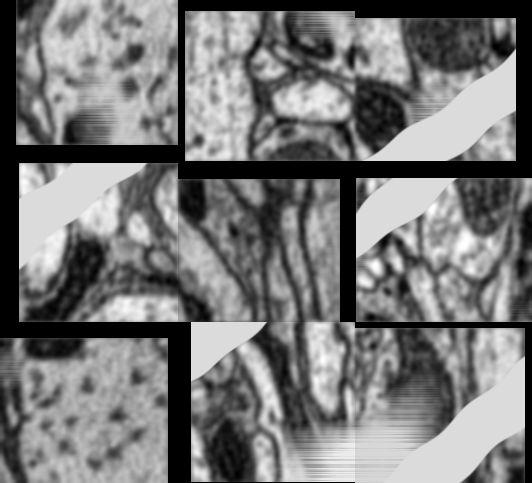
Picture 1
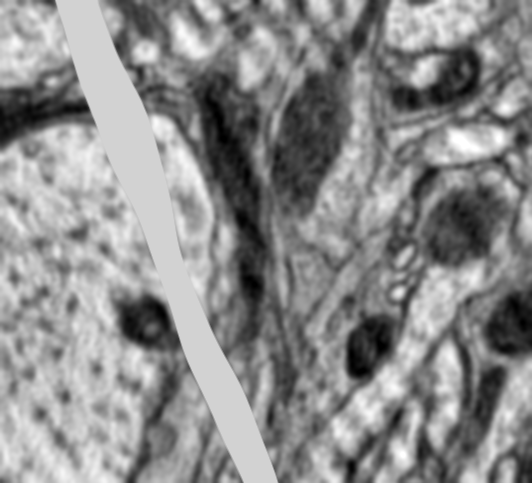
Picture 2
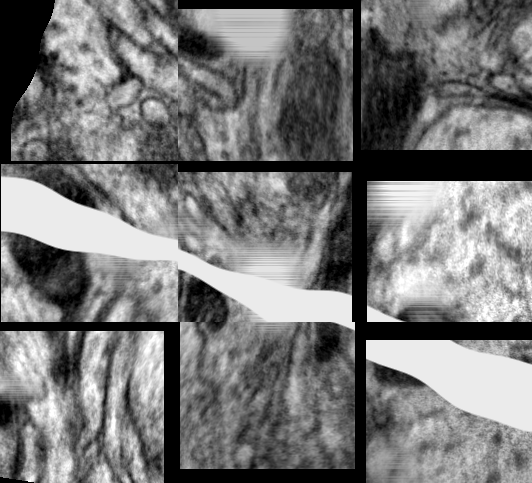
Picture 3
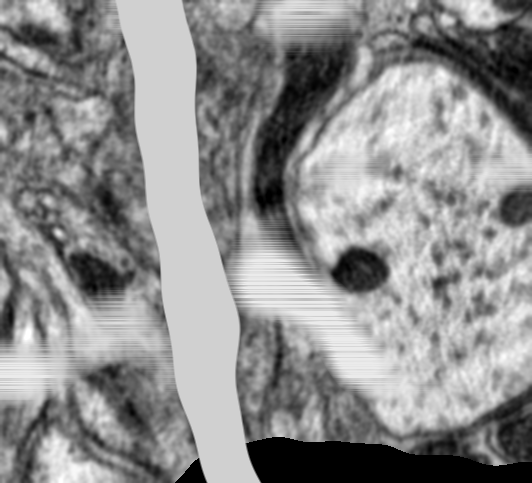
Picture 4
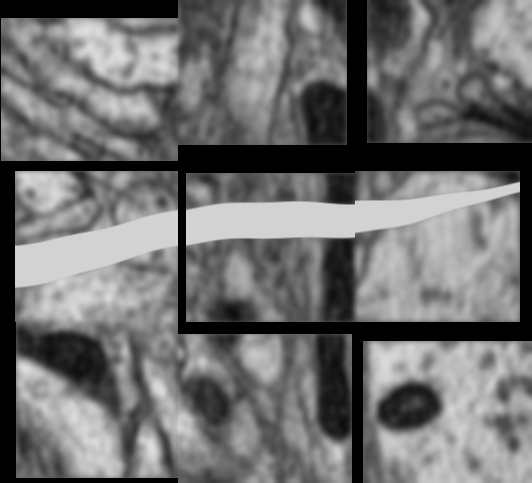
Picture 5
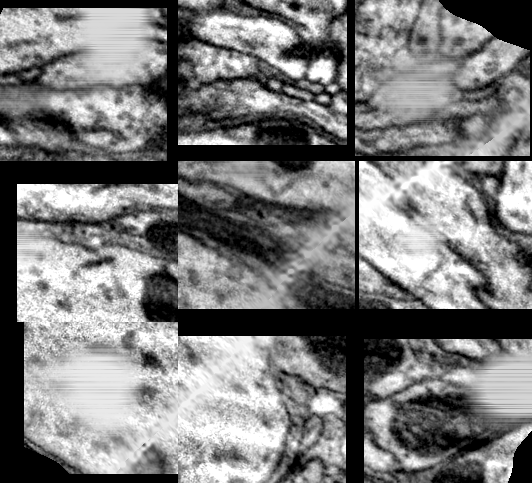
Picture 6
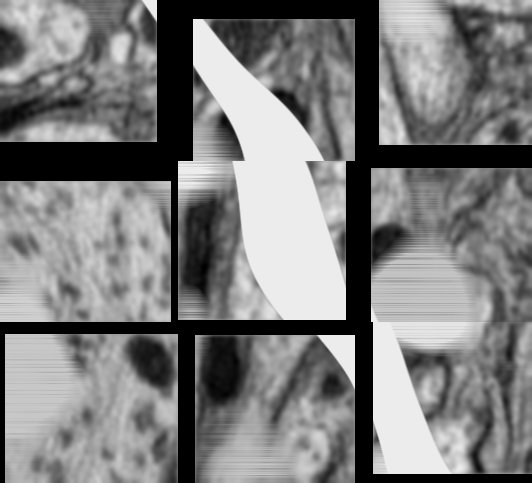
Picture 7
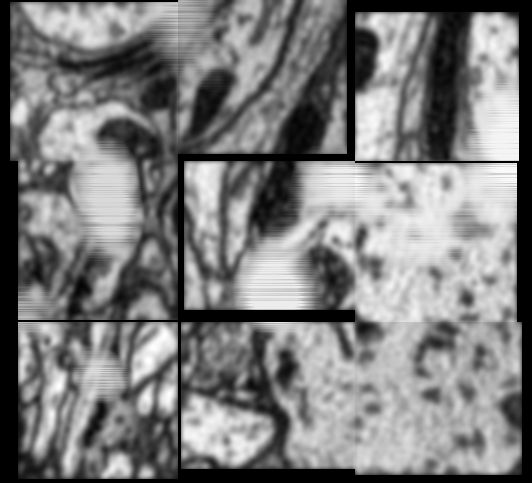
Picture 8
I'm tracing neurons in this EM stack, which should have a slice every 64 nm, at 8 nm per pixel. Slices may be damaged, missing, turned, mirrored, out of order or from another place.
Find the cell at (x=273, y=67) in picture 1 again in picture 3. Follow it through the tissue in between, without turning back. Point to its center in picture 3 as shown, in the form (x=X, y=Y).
(x=120, y=11)

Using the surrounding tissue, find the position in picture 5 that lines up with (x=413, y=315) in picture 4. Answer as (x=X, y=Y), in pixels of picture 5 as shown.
(x=471, y=457)

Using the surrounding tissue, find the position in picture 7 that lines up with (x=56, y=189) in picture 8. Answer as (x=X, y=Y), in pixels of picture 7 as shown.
(x=530, y=248)

